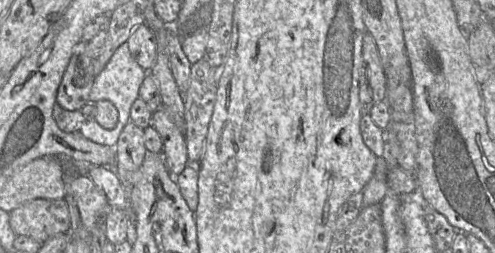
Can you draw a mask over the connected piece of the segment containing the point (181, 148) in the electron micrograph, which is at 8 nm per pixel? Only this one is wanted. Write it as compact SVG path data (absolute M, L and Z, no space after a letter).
M161 106L151 116L151 126L163 142L163 159L173 176L179 175L189 162L184 130L179 129L171 120L166 108Z

